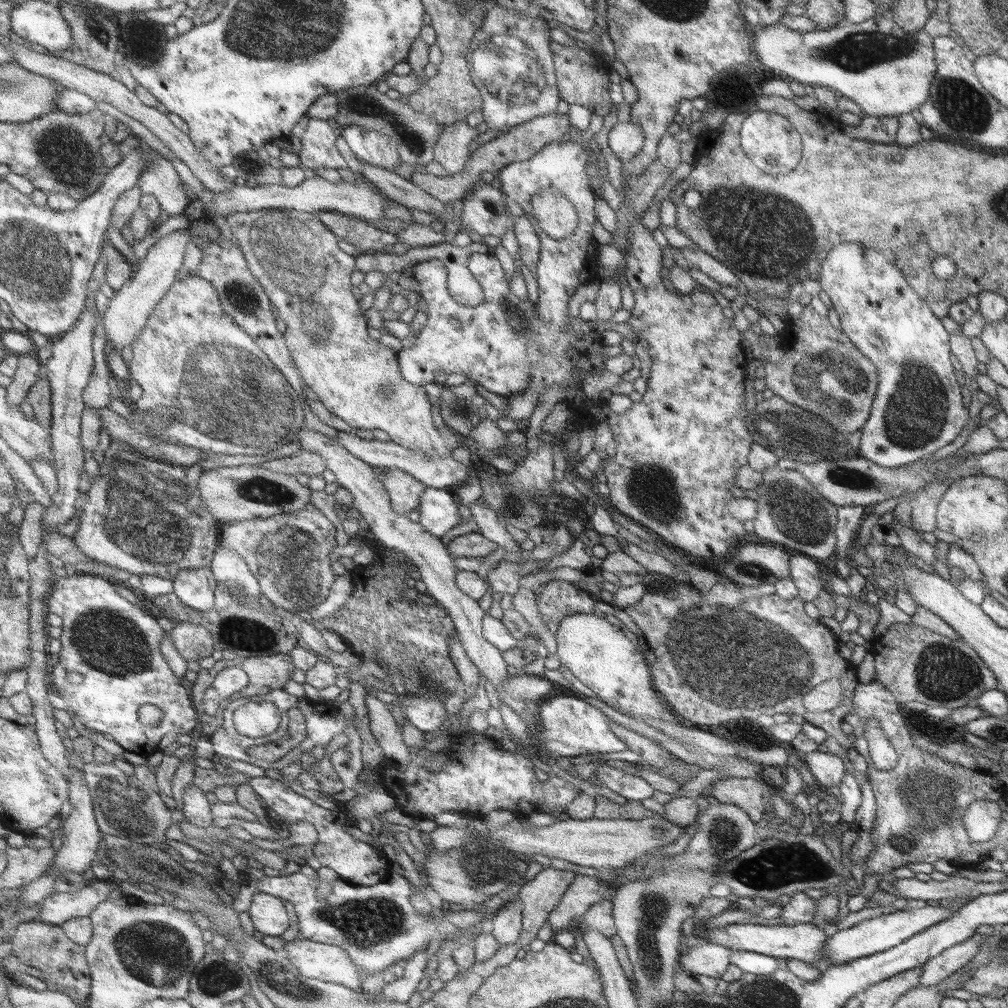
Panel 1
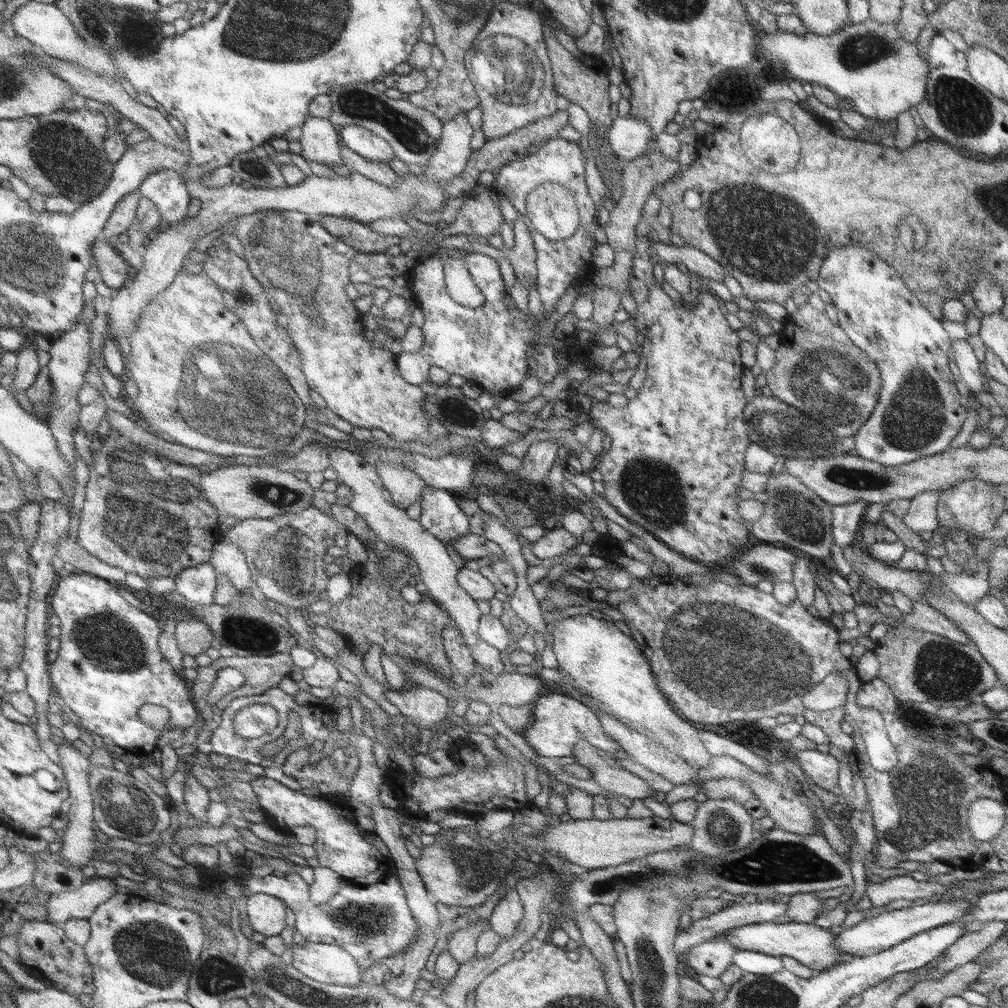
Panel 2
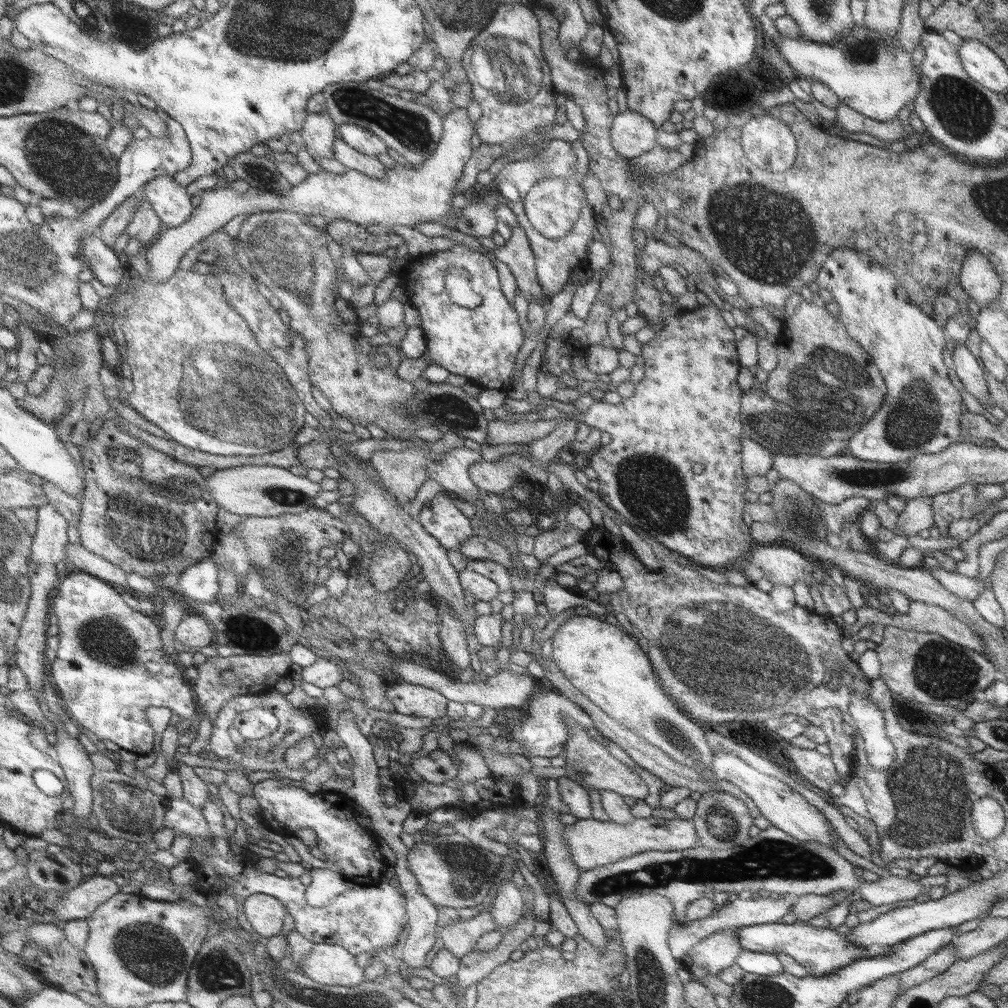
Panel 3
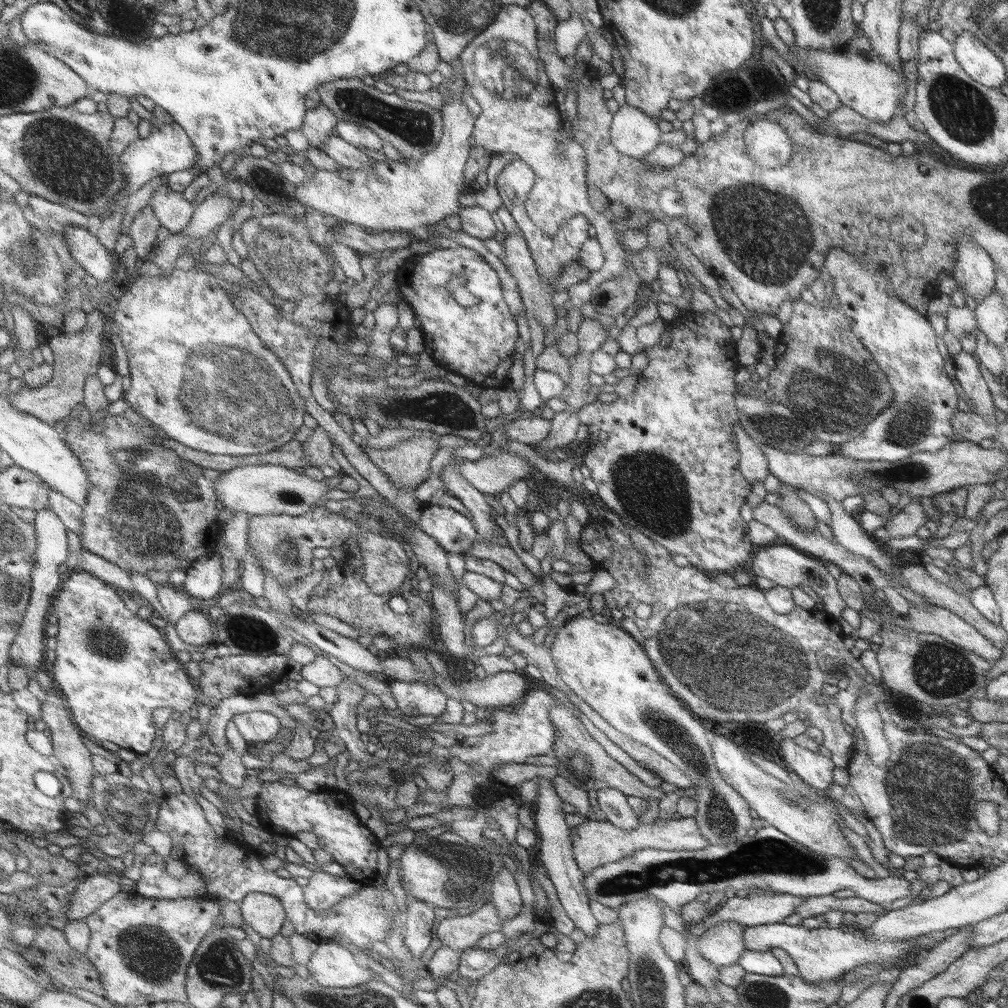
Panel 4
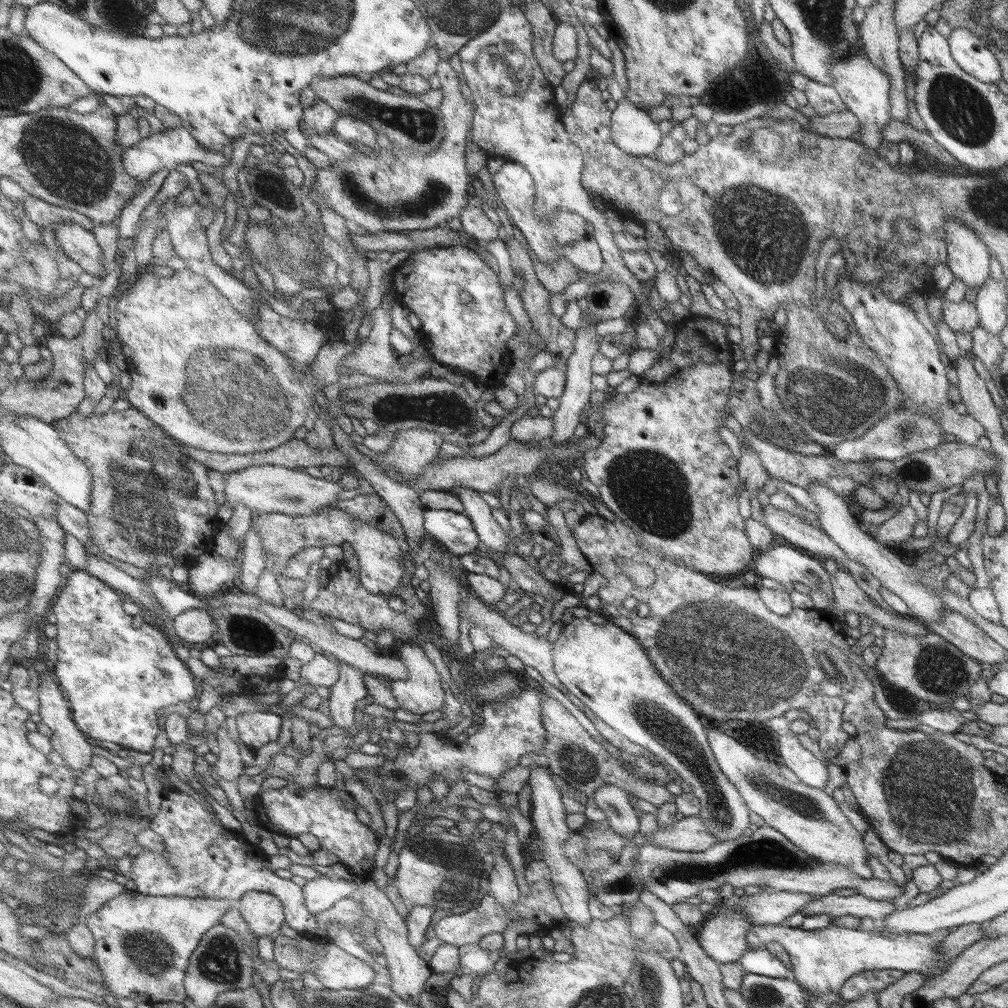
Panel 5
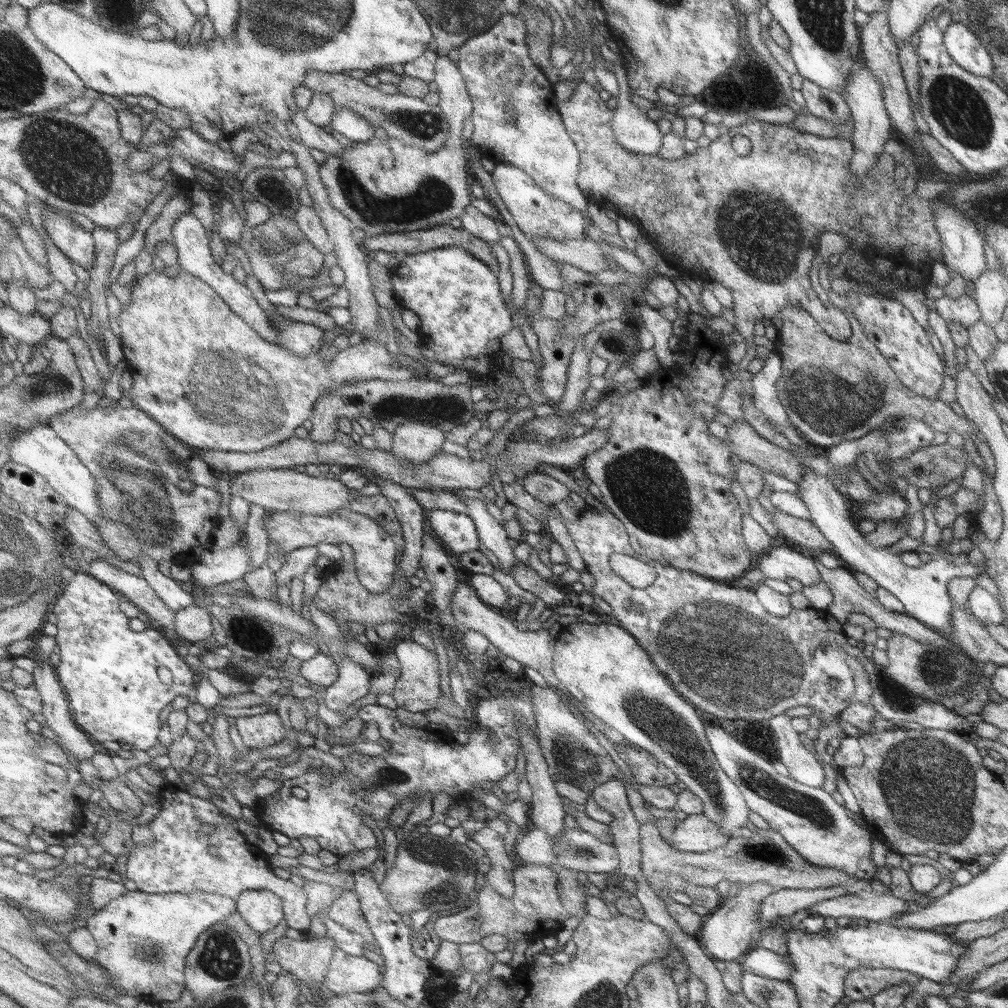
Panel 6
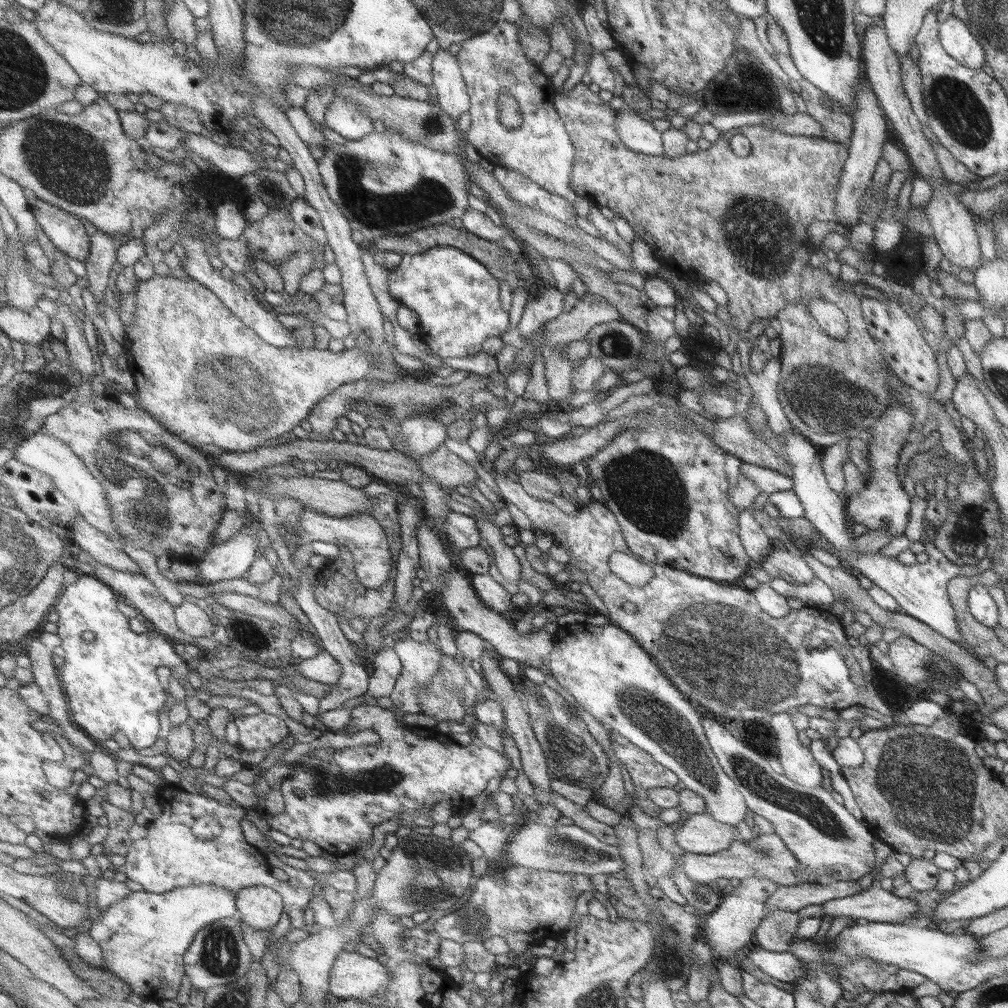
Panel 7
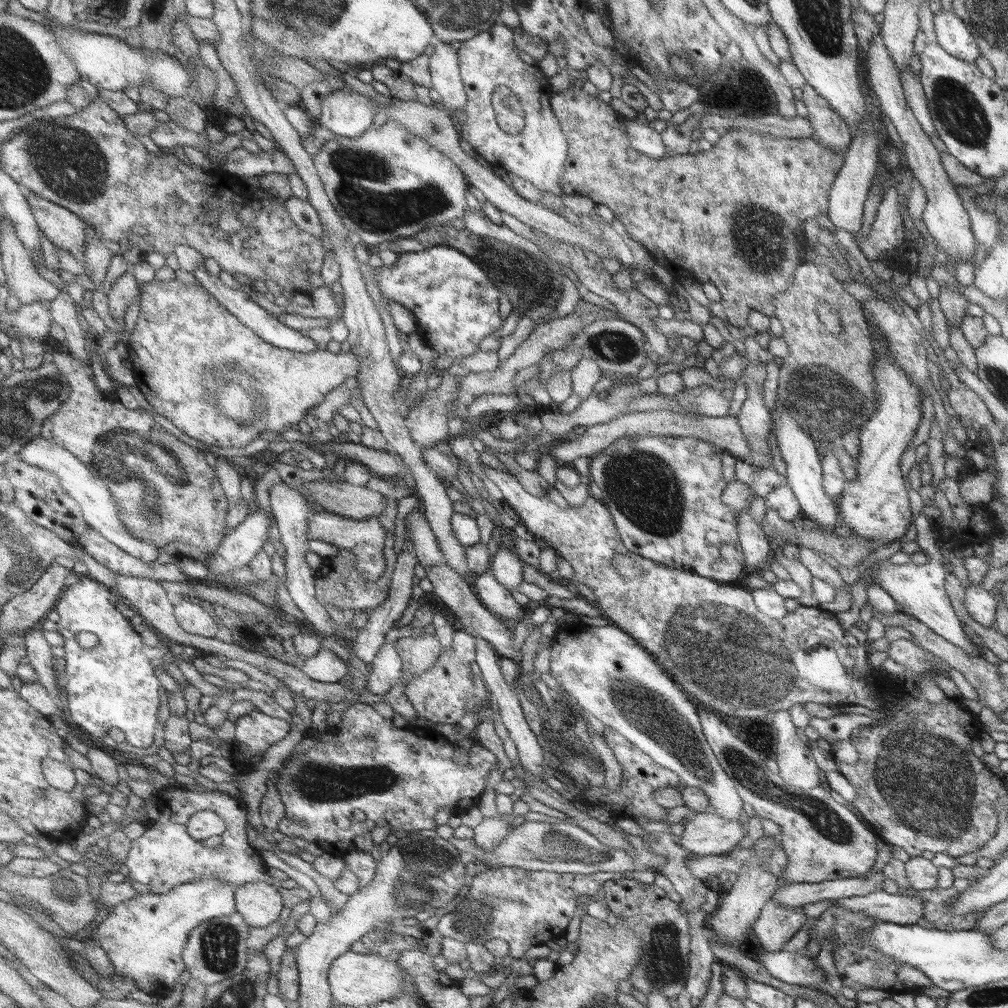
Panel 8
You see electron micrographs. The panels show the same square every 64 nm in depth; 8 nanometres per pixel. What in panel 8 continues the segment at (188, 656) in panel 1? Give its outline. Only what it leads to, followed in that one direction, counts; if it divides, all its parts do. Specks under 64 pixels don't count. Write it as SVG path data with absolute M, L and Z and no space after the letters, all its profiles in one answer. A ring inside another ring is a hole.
M181 601L175 607L175 617L186 632L205 637L214 637L219 632L219 622L199 602Z

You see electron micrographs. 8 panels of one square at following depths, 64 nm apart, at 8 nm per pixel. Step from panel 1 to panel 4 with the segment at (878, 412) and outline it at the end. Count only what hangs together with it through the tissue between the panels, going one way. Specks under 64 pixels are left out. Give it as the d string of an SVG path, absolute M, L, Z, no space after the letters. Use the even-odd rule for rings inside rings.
M831 248L823 261L819 280L833 285L839 309L849 321L849 331L871 353L891 385L893 398L865 429L837 446L837 454L857 461L901 461L916 452L930 452L953 441L949 415L957 411L957 392L943 370L936 335L926 316L889 293L883 273L869 273L841 249Z

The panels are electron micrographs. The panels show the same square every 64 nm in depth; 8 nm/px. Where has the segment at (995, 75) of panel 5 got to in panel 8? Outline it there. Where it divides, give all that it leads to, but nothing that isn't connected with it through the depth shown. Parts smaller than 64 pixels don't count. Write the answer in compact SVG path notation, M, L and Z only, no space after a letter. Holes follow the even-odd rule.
M951 10L933 14L933 32L937 44L945 52L965 63L974 63L981 55L971 32Z

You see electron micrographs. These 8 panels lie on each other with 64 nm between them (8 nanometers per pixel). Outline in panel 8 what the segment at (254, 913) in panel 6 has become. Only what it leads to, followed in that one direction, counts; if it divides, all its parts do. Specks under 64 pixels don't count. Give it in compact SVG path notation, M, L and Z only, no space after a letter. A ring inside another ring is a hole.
M267 881L249 882L236 889L236 910L241 914L249 927L263 928L279 920L285 908L284 896L277 887Z

